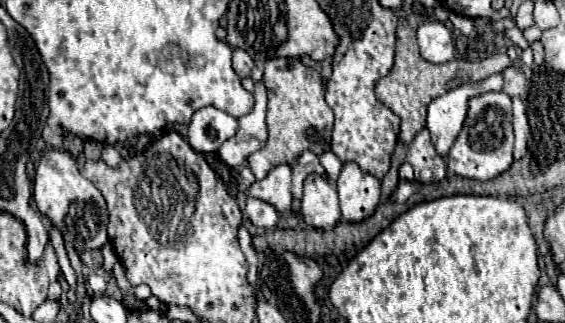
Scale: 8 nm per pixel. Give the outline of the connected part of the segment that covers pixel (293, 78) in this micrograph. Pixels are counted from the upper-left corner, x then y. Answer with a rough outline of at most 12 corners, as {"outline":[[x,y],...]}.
{"outline":[[269,59],[269,139],[247,159],[257,179],[305,149],[329,151],[321,75]]}

